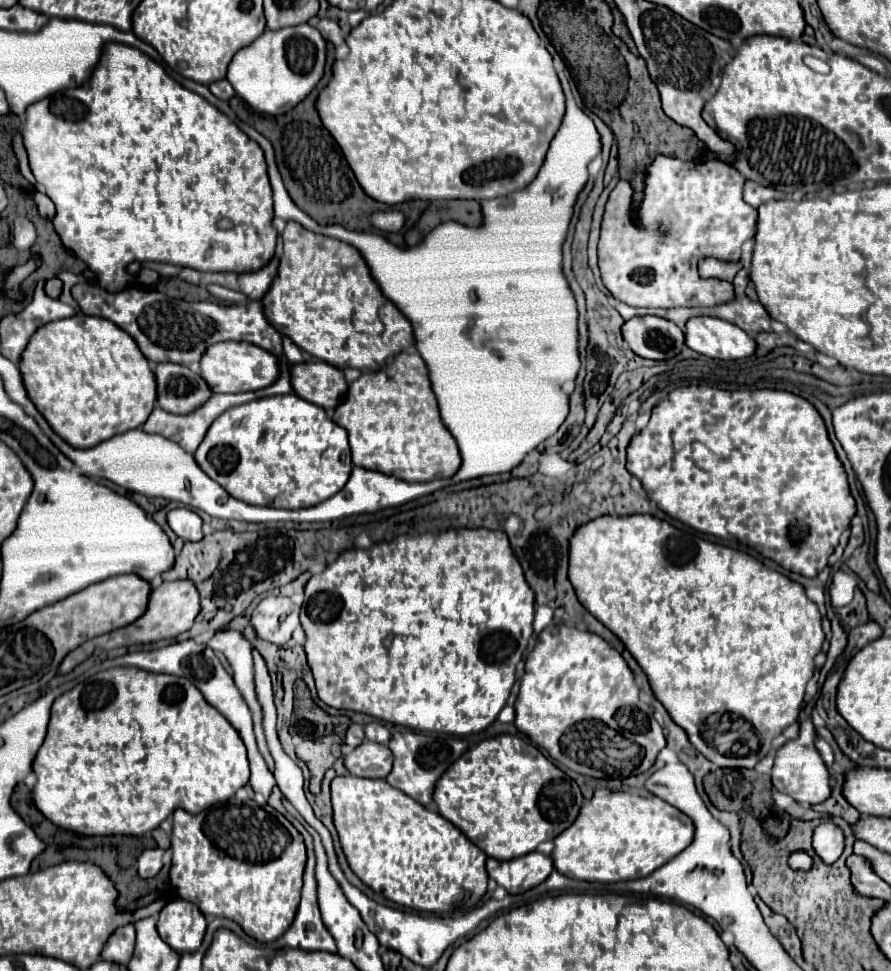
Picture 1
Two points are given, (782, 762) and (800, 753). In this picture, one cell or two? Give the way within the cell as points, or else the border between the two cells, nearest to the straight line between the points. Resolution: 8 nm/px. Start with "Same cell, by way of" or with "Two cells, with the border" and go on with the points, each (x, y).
Same cell, by way of (792, 759)

